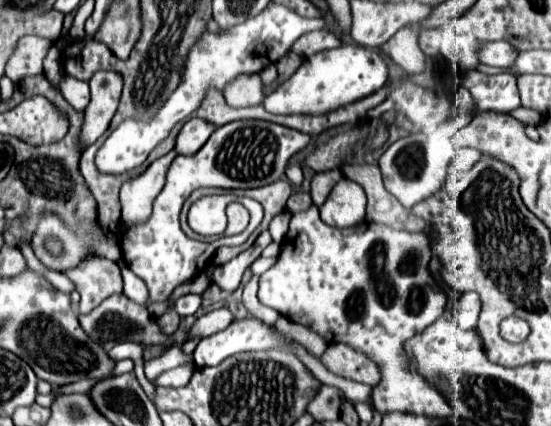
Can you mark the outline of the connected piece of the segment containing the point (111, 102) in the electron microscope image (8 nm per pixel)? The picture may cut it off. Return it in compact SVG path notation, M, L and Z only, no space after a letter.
M114 70L94 72L92 78L88 80L92 96L84 112L84 128L82 128L82 138L86 142L84 146L94 144L96 138L106 132L119 105L123 88L122 80Z

